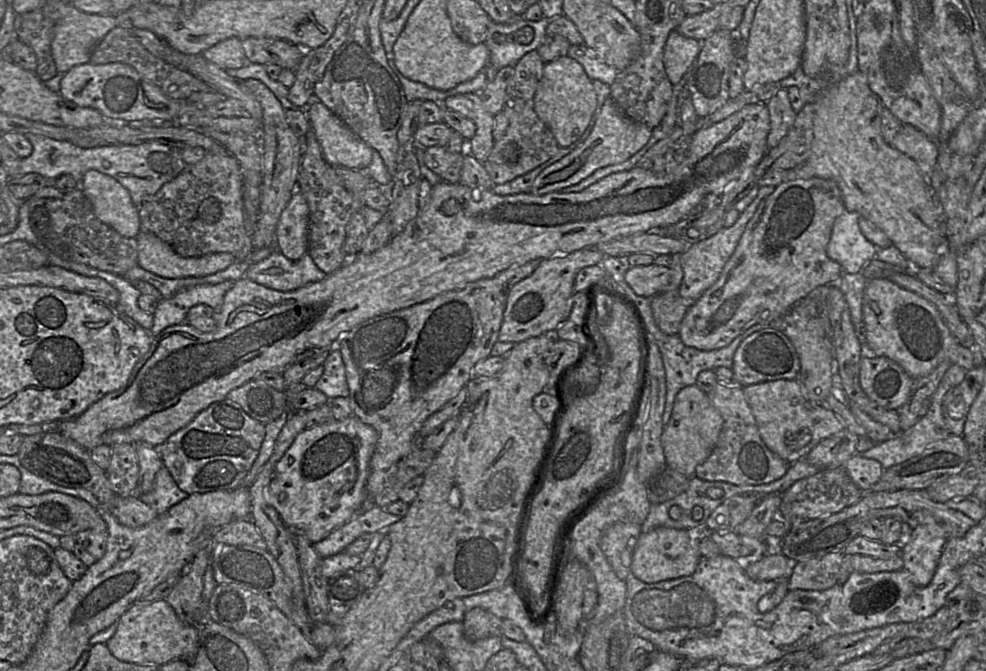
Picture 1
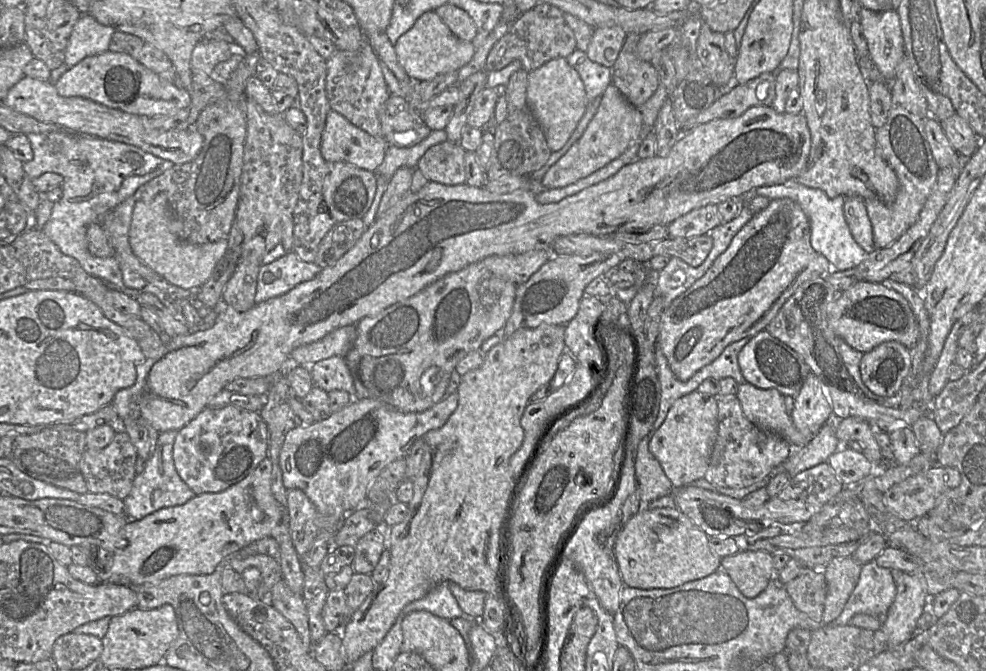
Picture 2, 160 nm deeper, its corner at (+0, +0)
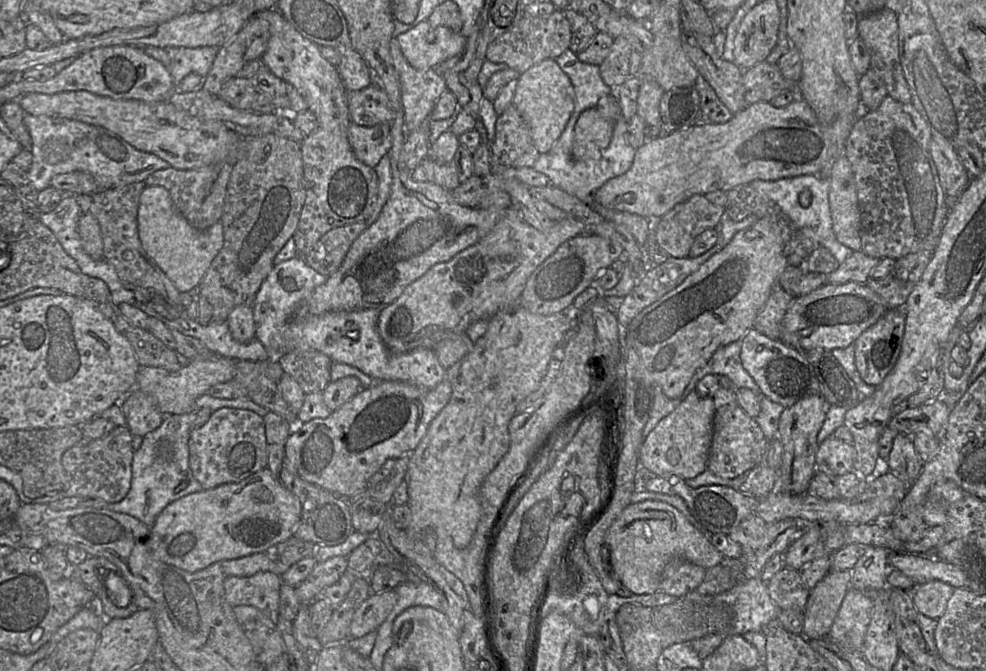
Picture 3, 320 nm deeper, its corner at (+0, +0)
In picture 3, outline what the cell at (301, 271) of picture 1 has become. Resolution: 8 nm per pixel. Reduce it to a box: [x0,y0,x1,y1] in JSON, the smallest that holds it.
[253,256,446,389]

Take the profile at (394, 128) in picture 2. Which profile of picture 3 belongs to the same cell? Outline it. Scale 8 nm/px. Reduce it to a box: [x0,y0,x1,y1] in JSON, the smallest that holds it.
[348,84,395,127]

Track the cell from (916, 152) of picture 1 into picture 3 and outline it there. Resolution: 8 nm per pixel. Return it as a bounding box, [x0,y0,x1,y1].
[844,95,949,260]

